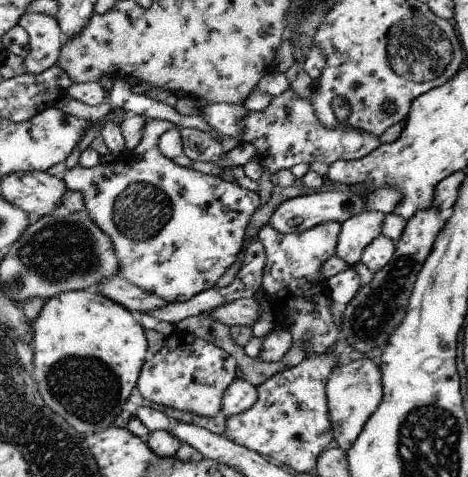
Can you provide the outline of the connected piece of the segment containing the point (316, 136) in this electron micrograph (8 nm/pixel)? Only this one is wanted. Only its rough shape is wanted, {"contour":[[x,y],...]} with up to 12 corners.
{"contour":[[291,87],[249,111],[241,140],[273,174],[367,156],[368,132],[326,127]]}

